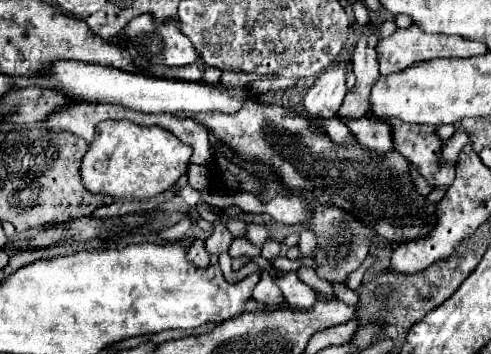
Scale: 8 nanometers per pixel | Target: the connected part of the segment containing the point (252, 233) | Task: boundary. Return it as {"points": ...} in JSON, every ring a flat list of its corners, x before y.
{"points":[[248,223,246,225,246,233,244,233,244,237,248,239,248,241,252,241,254,245,262,245,268,237,270,237,270,229,266,227,266,225,258,225,258,223]]}

